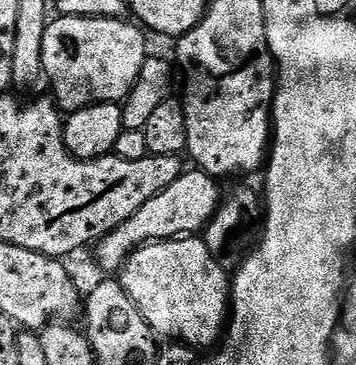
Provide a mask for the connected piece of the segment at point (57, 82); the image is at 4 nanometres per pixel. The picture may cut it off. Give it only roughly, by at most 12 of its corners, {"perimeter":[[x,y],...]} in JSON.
{"perimeter":[[48,21],[60,111],[122,103],[148,60],[142,25]]}

